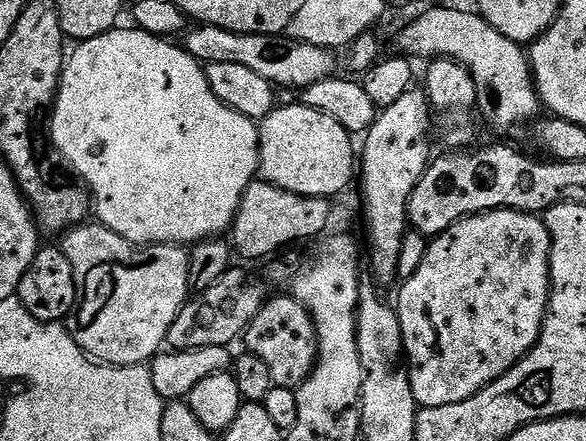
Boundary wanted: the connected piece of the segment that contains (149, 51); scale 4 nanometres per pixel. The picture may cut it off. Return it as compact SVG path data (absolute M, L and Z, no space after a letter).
M118 26L112 32L99 34L90 40L82 40L73 53L68 53L61 70L61 82L57 86L55 99L51 105L53 112L53 144L61 151L61 156L81 175L80 183L84 185L91 197L91 208L96 219L104 228L119 234L127 242L138 246L151 244L176 244L192 246L201 240L211 240L228 233L239 210L245 188L258 175L261 167L261 133L258 125L248 120L243 114L231 110L219 98L207 82L204 67L184 47L175 45L168 39L152 36L142 32L136 26Z

